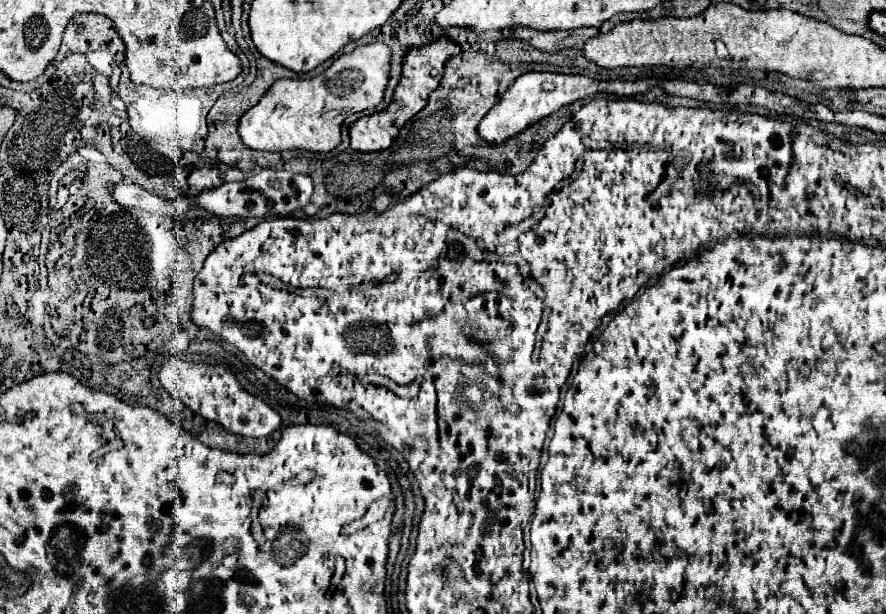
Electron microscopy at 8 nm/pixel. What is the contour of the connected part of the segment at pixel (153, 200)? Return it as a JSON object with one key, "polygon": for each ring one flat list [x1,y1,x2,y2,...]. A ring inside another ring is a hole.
{"polygon":[[124,181,116,187,112,187,112,195,120,205,126,207,138,207,144,209,148,213,158,213,158,215,182,215,184,209,188,207,188,199,180,199,174,203,168,203,166,199,160,199,158,195,152,195,148,191,144,191,142,187,130,183,126,185]]}

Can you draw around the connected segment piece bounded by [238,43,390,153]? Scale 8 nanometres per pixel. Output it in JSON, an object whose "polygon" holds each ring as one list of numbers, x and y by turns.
{"polygon":[[370,43,364,47,356,47,352,53,340,55,330,69,312,79,278,79,264,93,258,105,254,105,240,117,238,135,246,147,258,151,306,149,306,151,328,153,340,143,340,125,348,115,372,109,382,101,384,89,388,85,388,73,390,73,390,49,384,43]]}

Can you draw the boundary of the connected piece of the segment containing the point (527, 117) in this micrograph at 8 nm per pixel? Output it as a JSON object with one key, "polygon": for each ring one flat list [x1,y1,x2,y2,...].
{"polygon":[[524,73,520,75,510,89,502,95,502,101,498,101,498,105,488,113,488,117,484,117,478,125,478,133,490,141,490,143,502,143,510,137,514,137,516,133,520,133,522,129,526,129,528,125,532,125,536,119,544,119,548,115,552,115,554,111,562,109,564,105,570,105,578,99,596,95,596,93,612,93,616,97,632,97,634,93,642,93,640,89,636,89,642,83,642,87,650,89,650,79,646,81,596,81,584,75,564,75,564,73]]}

